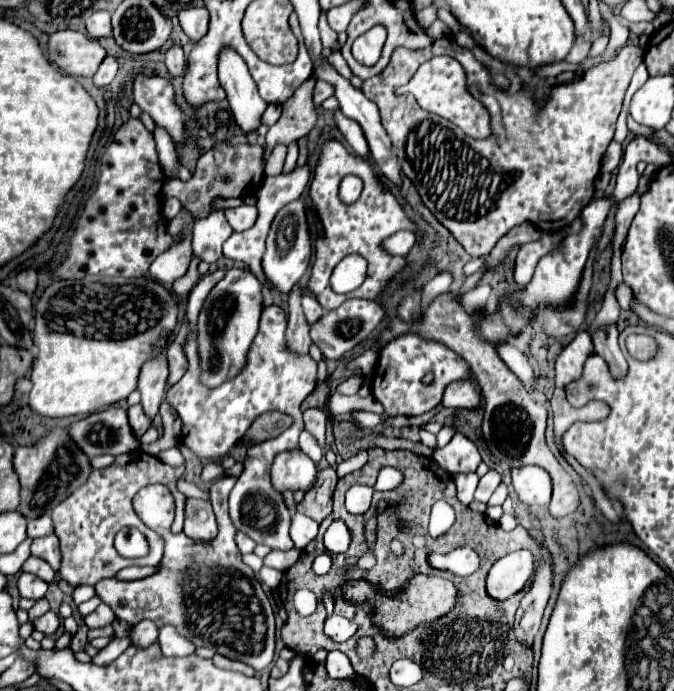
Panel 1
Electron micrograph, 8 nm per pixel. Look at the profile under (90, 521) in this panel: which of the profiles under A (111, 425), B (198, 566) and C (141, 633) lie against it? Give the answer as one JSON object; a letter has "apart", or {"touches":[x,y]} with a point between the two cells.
{"A":{"touches":[128,451]},"B":{"touches":[163,550]},"C":"apart"}

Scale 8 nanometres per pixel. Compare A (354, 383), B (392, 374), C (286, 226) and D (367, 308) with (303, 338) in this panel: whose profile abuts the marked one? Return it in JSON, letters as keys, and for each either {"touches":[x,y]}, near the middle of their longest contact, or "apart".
{"A":"apart","B":"apart","C":{"touches":[292,288]},"D":{"touches":[310,334]}}

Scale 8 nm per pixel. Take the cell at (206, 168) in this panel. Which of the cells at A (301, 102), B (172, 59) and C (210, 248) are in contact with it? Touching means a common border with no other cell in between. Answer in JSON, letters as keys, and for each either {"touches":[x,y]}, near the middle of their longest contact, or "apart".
{"A":{"touches":[264,152]},"B":"apart","C":{"touches":[205,217]}}

